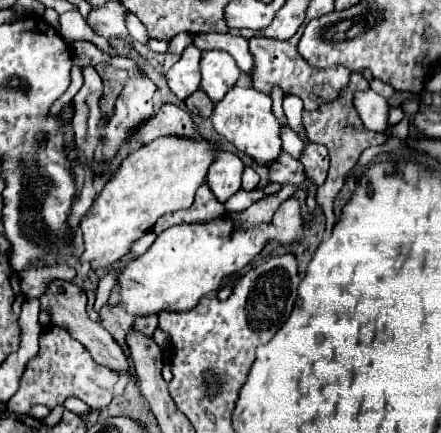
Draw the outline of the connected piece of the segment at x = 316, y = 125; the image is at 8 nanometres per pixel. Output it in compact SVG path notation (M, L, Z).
M353 73L351 75L351 81L349 81L349 87L339 95L339 99L331 101L331 103L323 103L317 111L303 111L303 125L307 129L307 137L313 141L313 143L319 143L319 145L325 145L327 151L329 151L329 157L331 157L331 167L329 167L329 175L327 175L327 181L323 183L323 187L317 189L317 203L321 205L321 209L325 211L326 219L326 232L332 231L338 218L333 215L333 207L327 207L327 199L333 199L339 189L343 187L345 183L345 177L347 173L353 169L353 165L357 163L359 155L367 149L369 145L369 137L375 137L373 131L365 129L363 123L361 123L361 117L357 115L357 109L353 107L353 95L355 91L367 91L369 89L369 81L361 75L361 73Z

